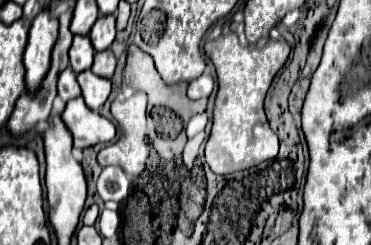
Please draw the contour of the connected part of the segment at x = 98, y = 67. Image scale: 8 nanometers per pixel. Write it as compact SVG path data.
M105 49L101 53L95 53L95 63L93 63L91 71L95 75L101 75L101 77L111 79L113 77L113 71L115 71L115 65L117 65L117 59L115 59L113 51L111 49Z

